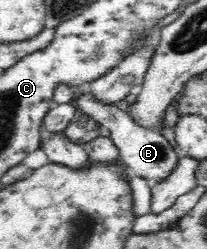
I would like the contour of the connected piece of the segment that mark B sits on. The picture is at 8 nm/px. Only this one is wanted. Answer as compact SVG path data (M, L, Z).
M90 91L80 92L79 97L75 100L81 112L90 115L100 125L109 129L110 138L120 152L120 159L128 165L132 175L145 177L155 183L163 181L171 173L171 169L177 165L179 156L169 141L159 131L134 123L134 119L128 114L128 109L120 109L114 103L103 103Z

